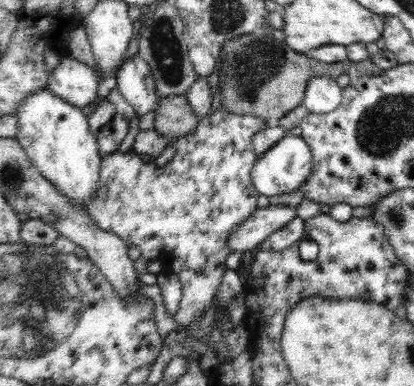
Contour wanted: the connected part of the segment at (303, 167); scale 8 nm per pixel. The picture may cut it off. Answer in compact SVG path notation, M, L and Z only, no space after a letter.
M286 133L281 136L271 147L264 149L258 156L255 156L251 166L251 184L257 190L258 195L281 195L291 191L299 190L301 183L311 173L311 150L301 139L301 136L294 136Z

